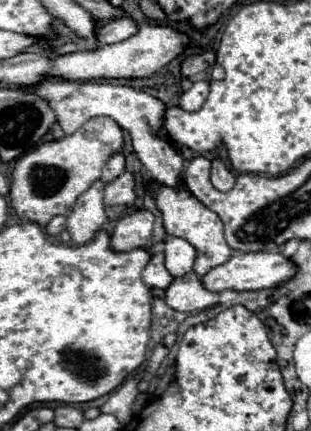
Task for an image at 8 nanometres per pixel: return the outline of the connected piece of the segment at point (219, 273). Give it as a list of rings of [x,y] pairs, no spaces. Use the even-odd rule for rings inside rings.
[[[257,251],[257,253],[233,253],[223,267],[215,267],[215,271],[209,271],[203,279],[203,287],[209,291],[223,291],[223,289],[235,289],[235,291],[257,291],[257,289],[269,289],[285,283],[289,277],[293,277],[295,265],[283,257],[281,253],[273,251]]]

